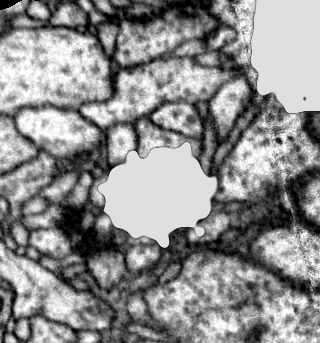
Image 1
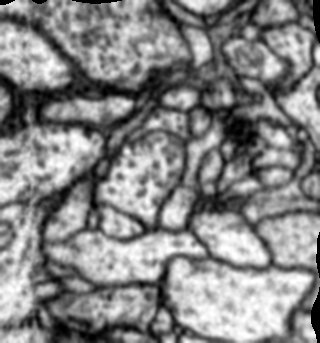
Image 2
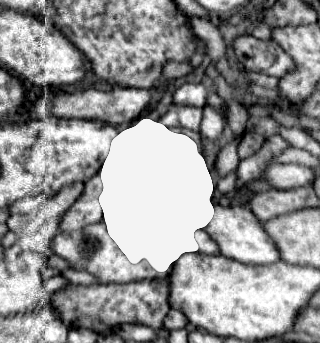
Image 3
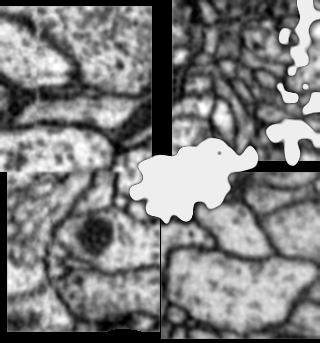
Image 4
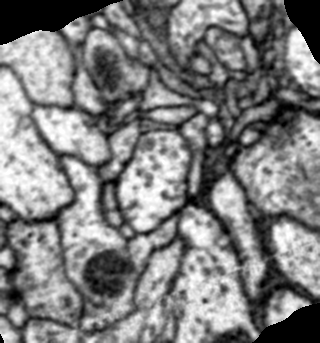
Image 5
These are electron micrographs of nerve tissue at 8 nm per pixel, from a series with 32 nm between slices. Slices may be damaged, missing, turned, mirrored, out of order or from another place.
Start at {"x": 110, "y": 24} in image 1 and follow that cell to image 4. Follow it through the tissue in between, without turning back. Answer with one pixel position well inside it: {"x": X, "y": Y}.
{"x": 177, "y": 317}

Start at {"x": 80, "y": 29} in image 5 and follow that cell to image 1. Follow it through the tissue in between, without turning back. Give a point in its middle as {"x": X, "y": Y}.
{"x": 0, "y": 207}

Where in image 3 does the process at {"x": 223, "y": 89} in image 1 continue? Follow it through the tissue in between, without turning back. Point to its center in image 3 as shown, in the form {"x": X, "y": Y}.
{"x": 89, "y": 211}

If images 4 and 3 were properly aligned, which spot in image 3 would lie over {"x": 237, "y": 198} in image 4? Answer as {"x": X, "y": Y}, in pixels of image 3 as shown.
{"x": 237, "y": 202}

